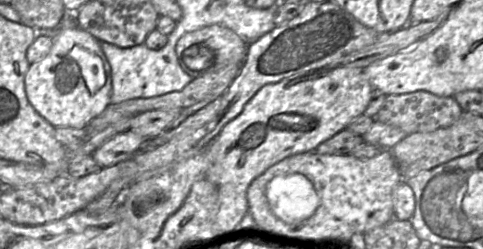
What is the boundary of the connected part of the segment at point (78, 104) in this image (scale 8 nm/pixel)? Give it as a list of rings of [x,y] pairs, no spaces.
[[[73,22],[73,24],[61,24],[58,27],[58,31],[56,35],[53,37],[53,45],[47,56],[43,59],[36,61],[30,64],[30,67],[25,75],[25,93],[26,97],[31,104],[31,106],[51,125],[56,127],[68,127],[75,129],[85,129],[86,126],[92,121],[94,118],[99,116],[103,111],[108,107],[111,103],[111,90],[112,90],[112,80],[111,80],[111,68],[109,62],[101,48],[100,41],[95,38],[93,35],[88,33],[87,31],[82,30],[77,22]]]

